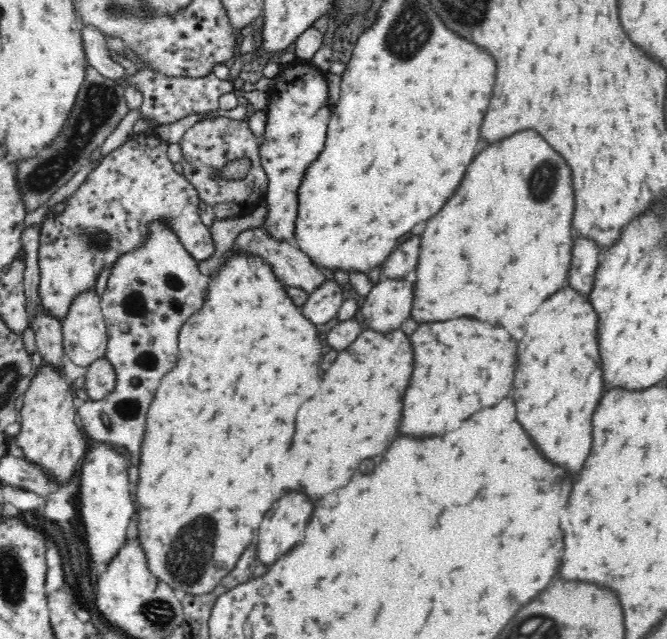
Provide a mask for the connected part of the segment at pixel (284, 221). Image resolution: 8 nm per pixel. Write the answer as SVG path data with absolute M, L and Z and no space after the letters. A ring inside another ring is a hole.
M295 60L293 63L282 67L275 77L276 83L267 91L268 104L266 112L268 120L262 137L262 144L259 147L260 162L268 177L267 194L264 200L265 204L267 204L268 216L266 216L262 227L270 236L280 242L293 242L296 218L298 218L298 187L308 166L324 150L327 127L330 124L333 110L332 106L329 105L328 84L325 79L325 73L315 68L310 60Z

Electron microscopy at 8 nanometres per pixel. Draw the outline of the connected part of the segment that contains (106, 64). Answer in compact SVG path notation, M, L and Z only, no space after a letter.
M83 25L81 35L85 56L90 66L109 79L119 79L127 75L124 67L110 59L104 33L94 25Z

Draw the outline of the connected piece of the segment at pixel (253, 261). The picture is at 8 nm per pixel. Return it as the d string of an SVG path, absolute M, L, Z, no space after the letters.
M229 254L225 256L224 262L205 279L204 302L202 310L192 314L182 325L179 332L179 360L176 368L168 372L160 388L154 396L152 404L148 407L146 416L146 428L141 442L141 453L139 463L139 481L135 490L138 499L138 536L140 546L147 556L148 569L152 575L162 583L172 587L180 595L199 596L212 593L212 590L235 568L244 548L248 548L250 542L258 536L260 522L266 514L266 510L285 493L284 474L288 474L288 442L292 444L294 436L294 422L296 412L300 406L312 398L318 392L320 382L306 382L306 380L318 380L318 366L322 358L322 342L318 338L316 326L312 326L298 306L292 304L292 300L286 296L286 290L276 275L259 256L255 254Z

